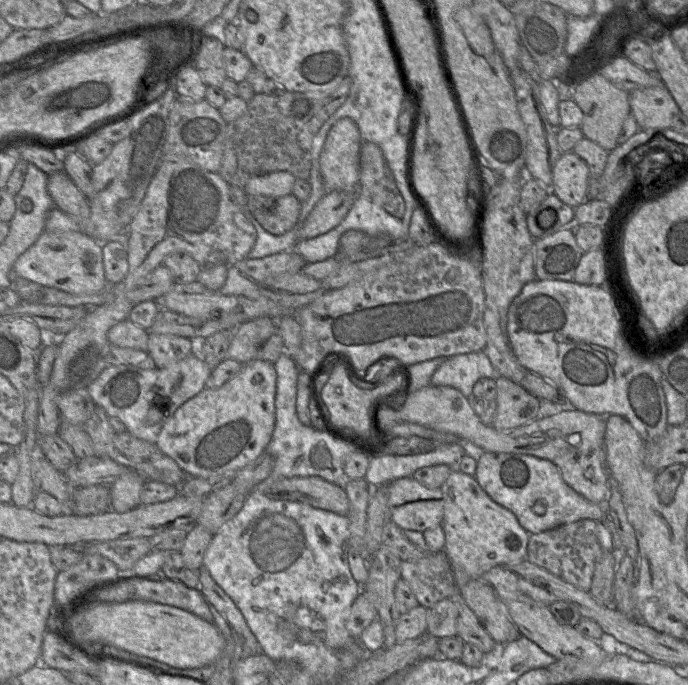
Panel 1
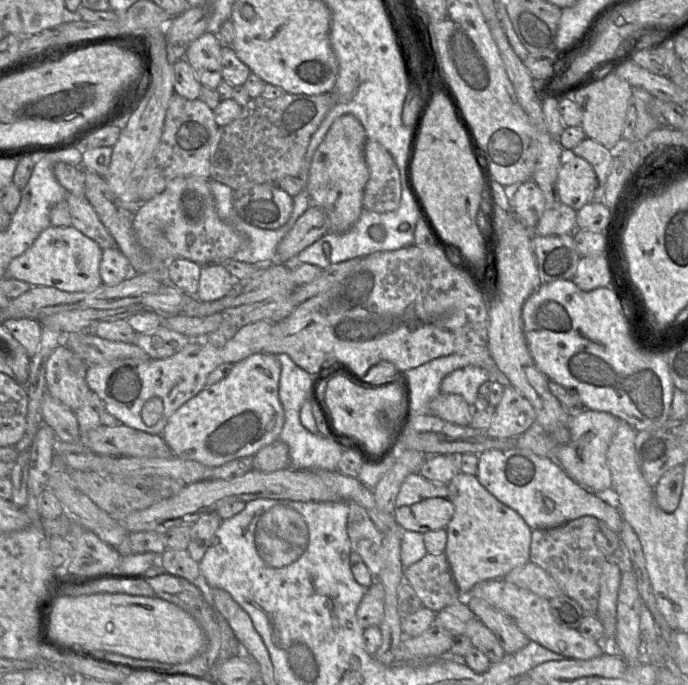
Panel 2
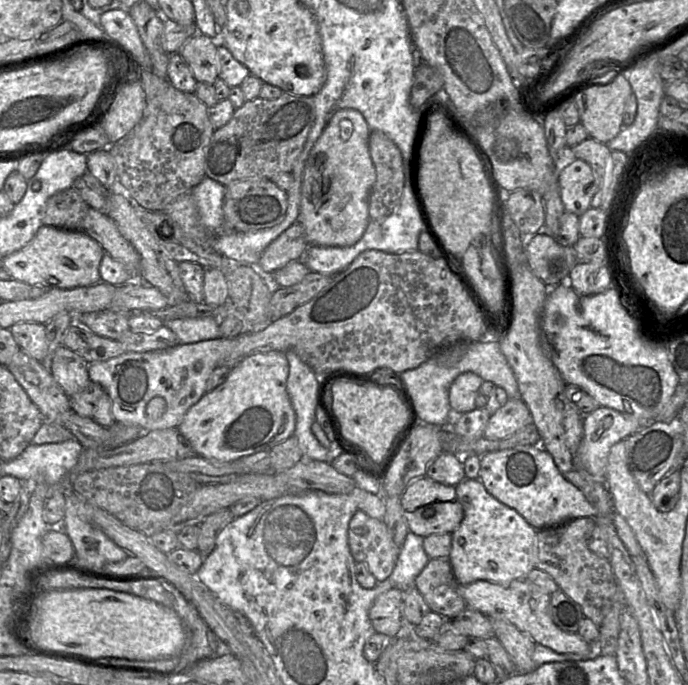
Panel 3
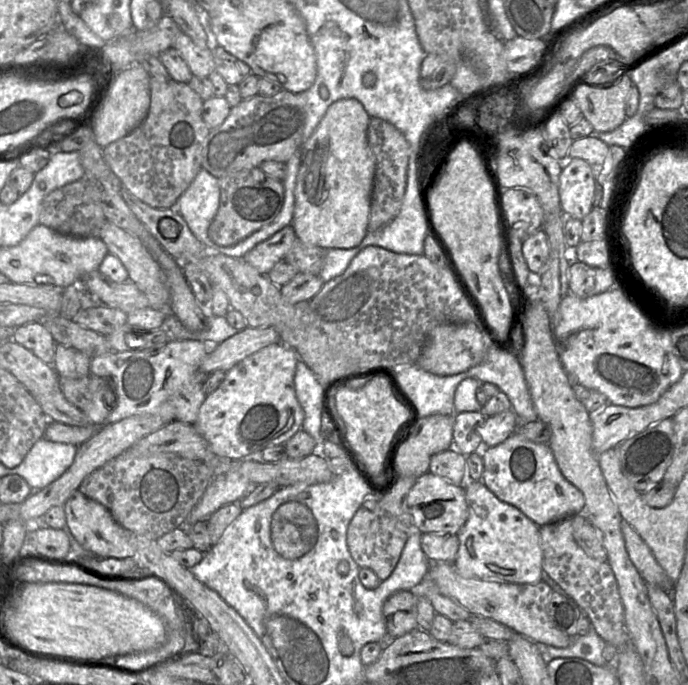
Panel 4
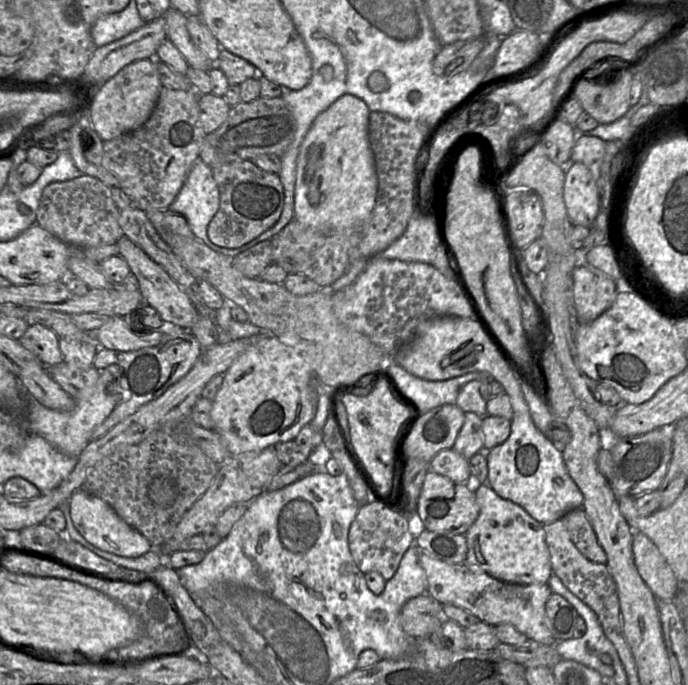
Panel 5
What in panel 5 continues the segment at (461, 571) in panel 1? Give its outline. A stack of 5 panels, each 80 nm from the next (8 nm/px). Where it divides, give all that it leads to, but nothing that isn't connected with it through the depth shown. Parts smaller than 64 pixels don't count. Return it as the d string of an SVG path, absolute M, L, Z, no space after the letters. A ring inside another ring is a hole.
M474 481L470 485L474 487L479 515L465 533L465 563L504 582L547 584L553 572L544 525L532 518L518 504L501 498L489 485Z

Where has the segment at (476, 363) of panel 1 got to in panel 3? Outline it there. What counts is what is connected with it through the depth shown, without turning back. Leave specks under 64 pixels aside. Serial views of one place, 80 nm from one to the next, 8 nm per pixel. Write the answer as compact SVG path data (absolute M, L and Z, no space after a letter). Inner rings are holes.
M473 372L462 373L453 381L449 388L449 401L455 416L476 409L476 396L483 382Z

